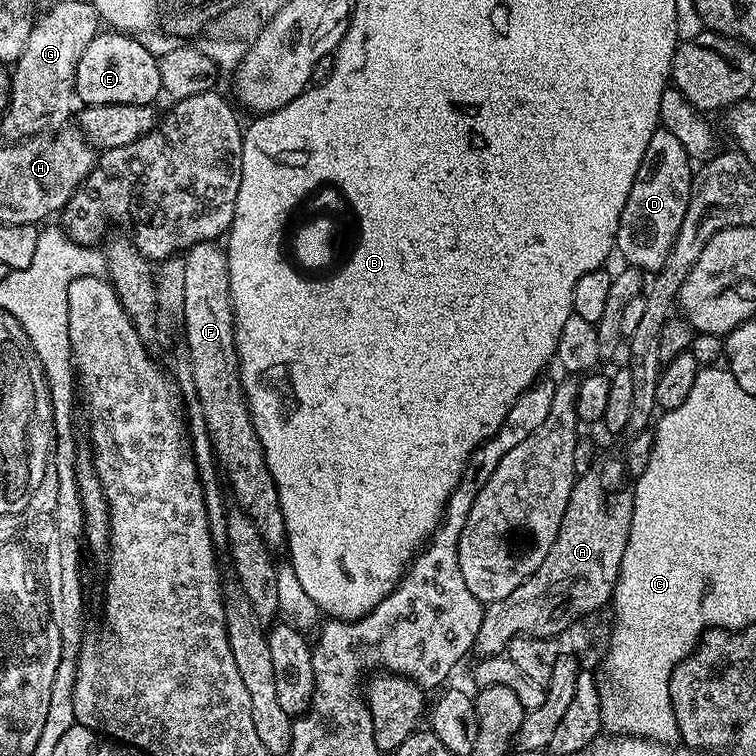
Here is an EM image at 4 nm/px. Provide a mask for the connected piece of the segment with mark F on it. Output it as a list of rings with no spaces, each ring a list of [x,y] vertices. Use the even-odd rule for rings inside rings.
[[[219,243],[195,244],[183,253],[184,261],[184,344],[198,401],[202,404],[205,425],[212,442],[212,451],[219,467],[224,467],[223,479],[232,487],[235,507],[254,521],[262,538],[273,550],[286,544],[282,506],[278,490],[258,442],[248,400],[240,381],[240,363],[236,353],[236,323],[230,302],[230,270],[228,253]]]

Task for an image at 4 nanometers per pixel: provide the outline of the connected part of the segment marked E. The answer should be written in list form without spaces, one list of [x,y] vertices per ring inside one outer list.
[[[115,30],[96,33],[76,67],[76,95],[85,105],[152,104],[155,96],[161,95],[159,59],[136,40],[135,35]]]

